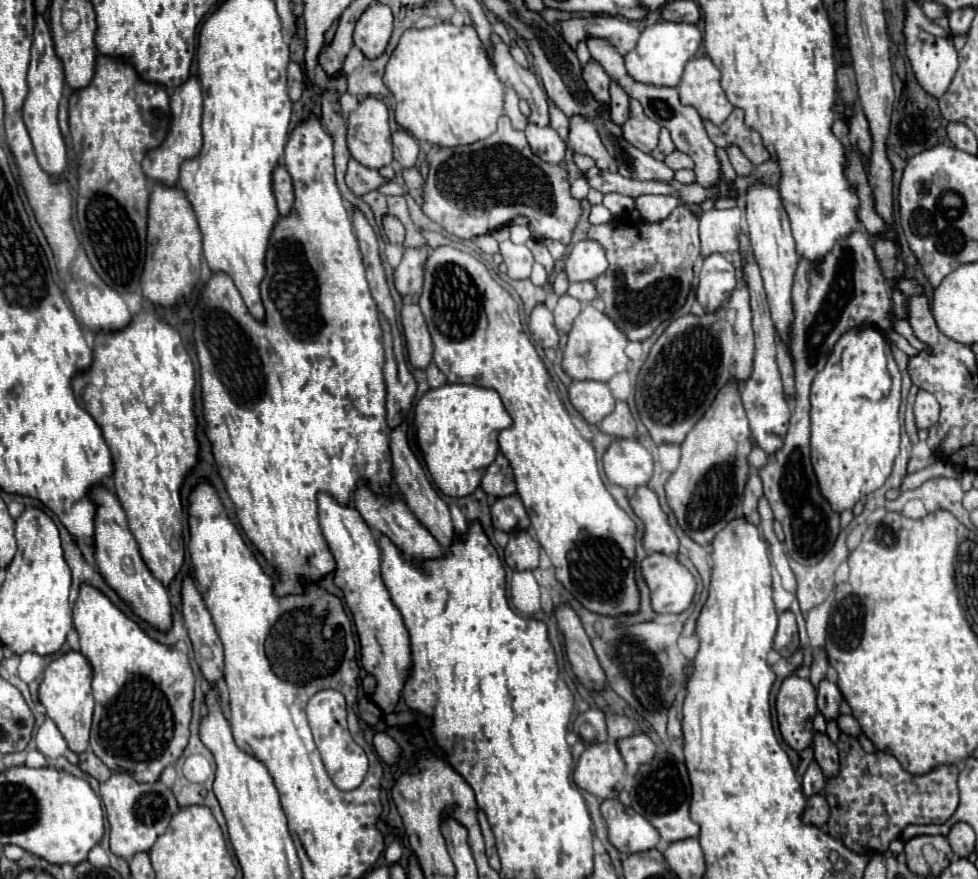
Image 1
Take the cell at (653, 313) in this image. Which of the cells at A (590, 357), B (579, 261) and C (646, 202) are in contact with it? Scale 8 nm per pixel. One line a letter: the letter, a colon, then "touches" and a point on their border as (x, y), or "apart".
A: touches (618, 326)
B: touches (605, 255)
C: touches (663, 218)

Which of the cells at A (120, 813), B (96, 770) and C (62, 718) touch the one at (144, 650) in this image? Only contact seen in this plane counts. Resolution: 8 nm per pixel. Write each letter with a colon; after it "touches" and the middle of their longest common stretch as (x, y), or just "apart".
A: touches (134, 777)
B: touches (100, 759)
C: touches (92, 694)

